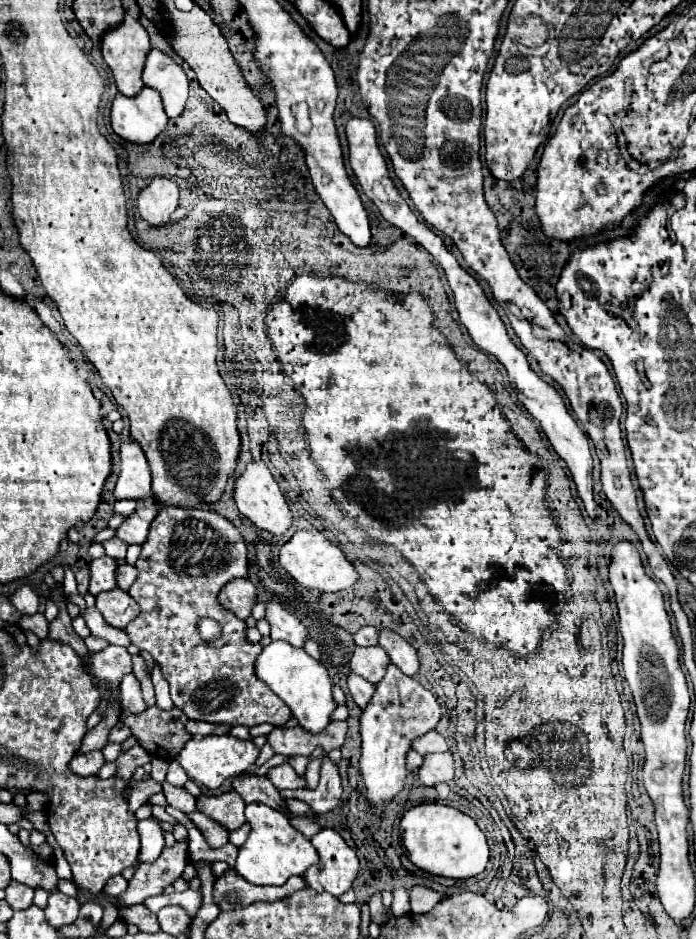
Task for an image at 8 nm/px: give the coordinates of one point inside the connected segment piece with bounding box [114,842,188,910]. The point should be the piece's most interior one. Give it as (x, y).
(150, 879)

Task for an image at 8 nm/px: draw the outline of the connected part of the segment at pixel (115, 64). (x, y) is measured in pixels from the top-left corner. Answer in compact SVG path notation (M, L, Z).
M126 14L124 22L102 36L104 62L110 66L116 86L126 96L136 96L144 88L142 70L150 52L144 26Z

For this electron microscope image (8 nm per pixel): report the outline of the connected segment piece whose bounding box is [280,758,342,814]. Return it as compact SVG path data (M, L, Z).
M322 758L322 768L320 768L320 782L316 790L296 789L281 790L282 798L293 798L306 802L316 814L326 814L330 812L340 796L342 796L342 786L340 786L340 774L338 766L330 758Z

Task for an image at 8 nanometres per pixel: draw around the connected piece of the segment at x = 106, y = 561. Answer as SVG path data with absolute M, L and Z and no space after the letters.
M100 556L90 564L90 594L100 594L104 590L112 590L116 586L116 568L118 560L110 556Z

